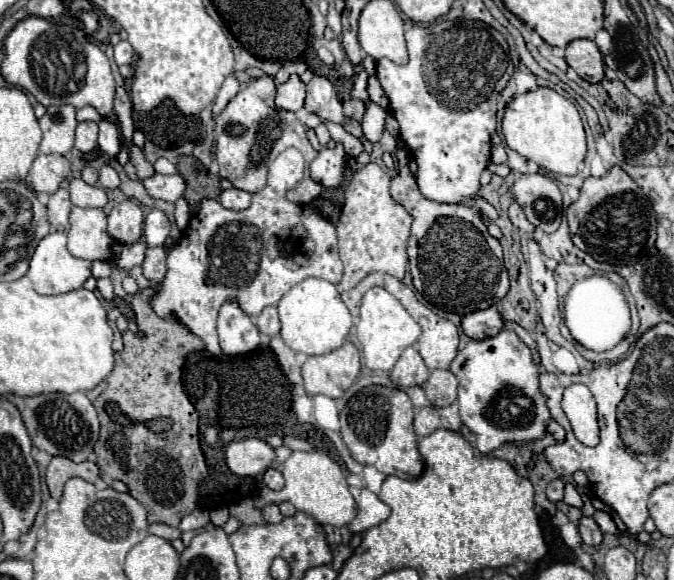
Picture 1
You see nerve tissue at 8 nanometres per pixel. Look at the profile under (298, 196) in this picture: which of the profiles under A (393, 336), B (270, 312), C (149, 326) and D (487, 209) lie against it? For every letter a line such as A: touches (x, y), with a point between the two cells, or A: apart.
A: apart
B: apart
C: apart
D: apart

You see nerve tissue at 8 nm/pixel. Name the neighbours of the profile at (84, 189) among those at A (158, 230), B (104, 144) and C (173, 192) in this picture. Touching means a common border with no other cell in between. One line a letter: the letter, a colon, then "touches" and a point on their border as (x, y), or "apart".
A: apart
B: apart
C: apart

